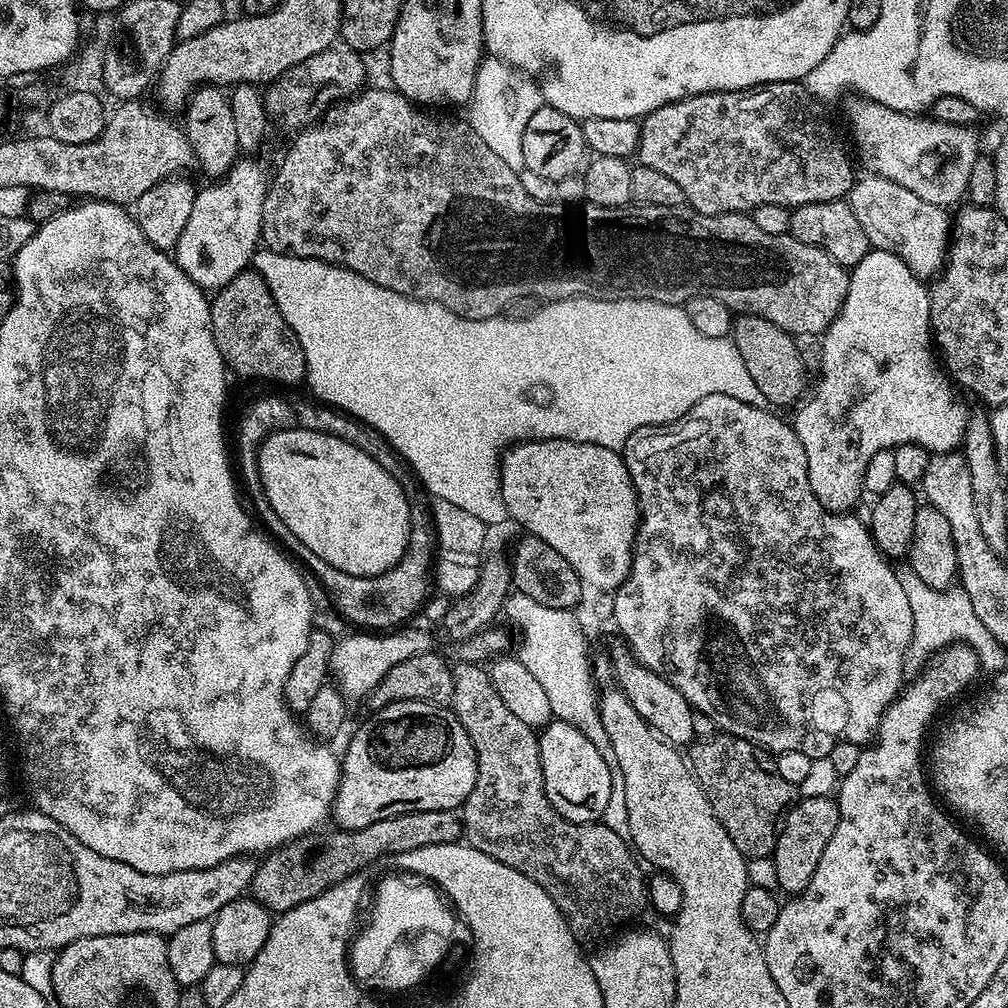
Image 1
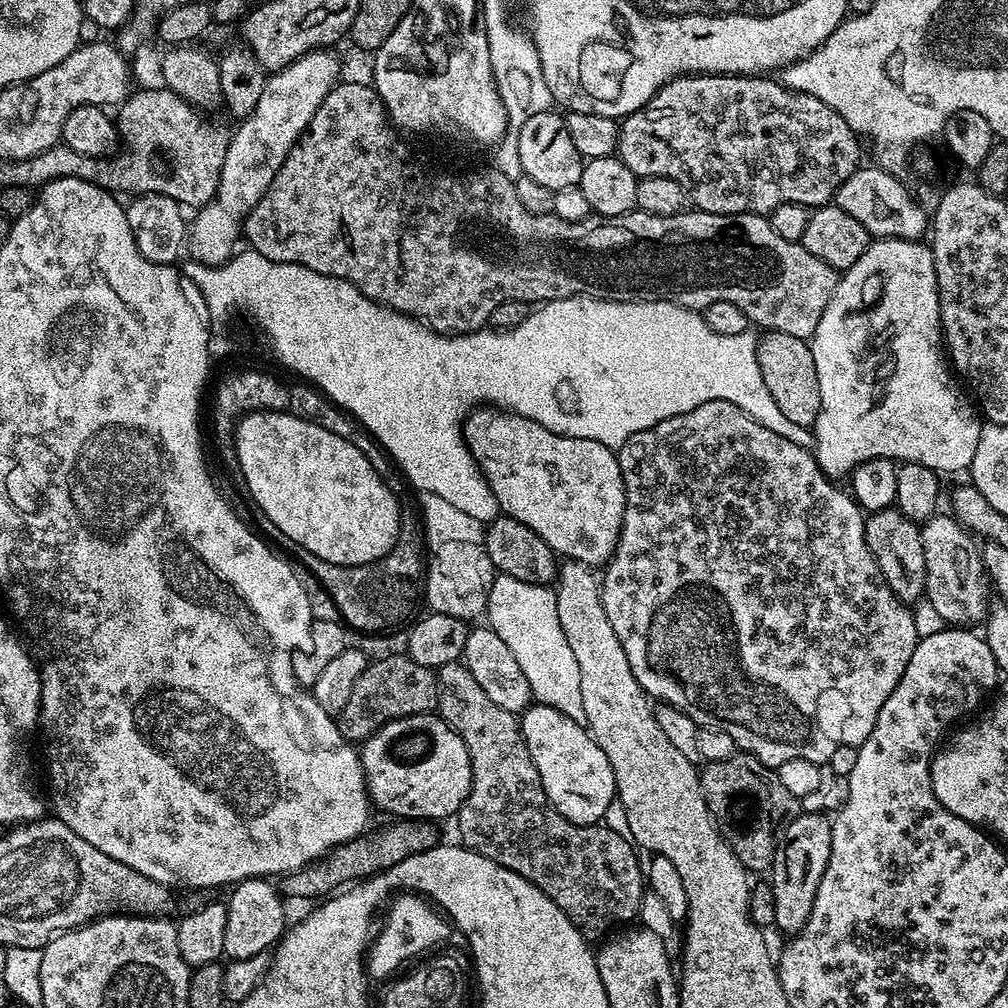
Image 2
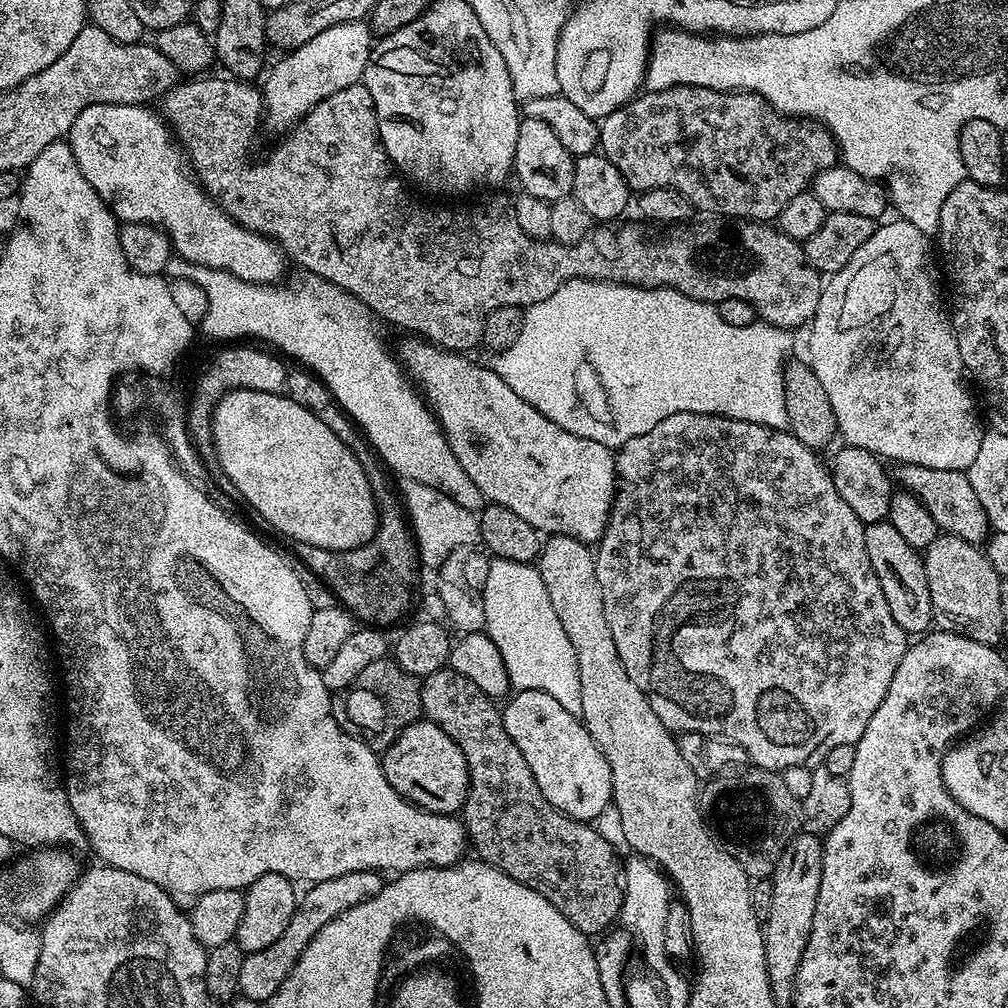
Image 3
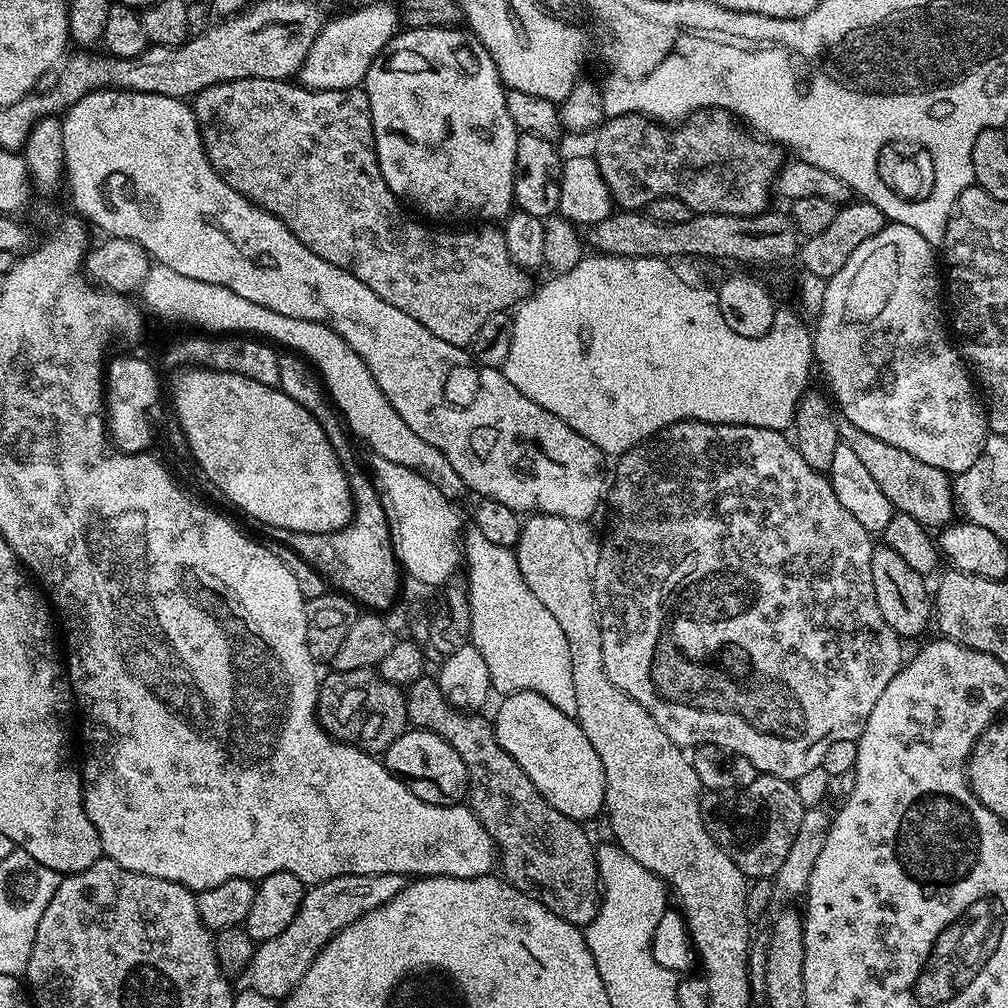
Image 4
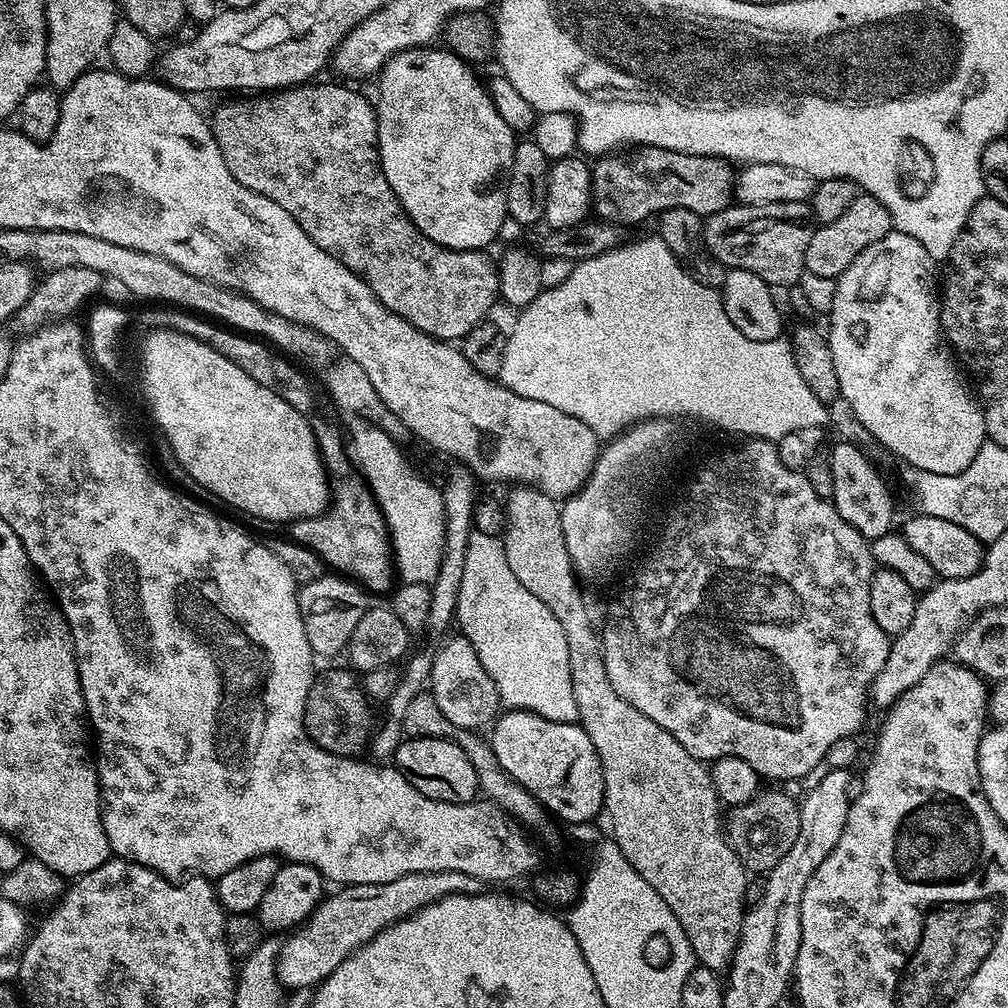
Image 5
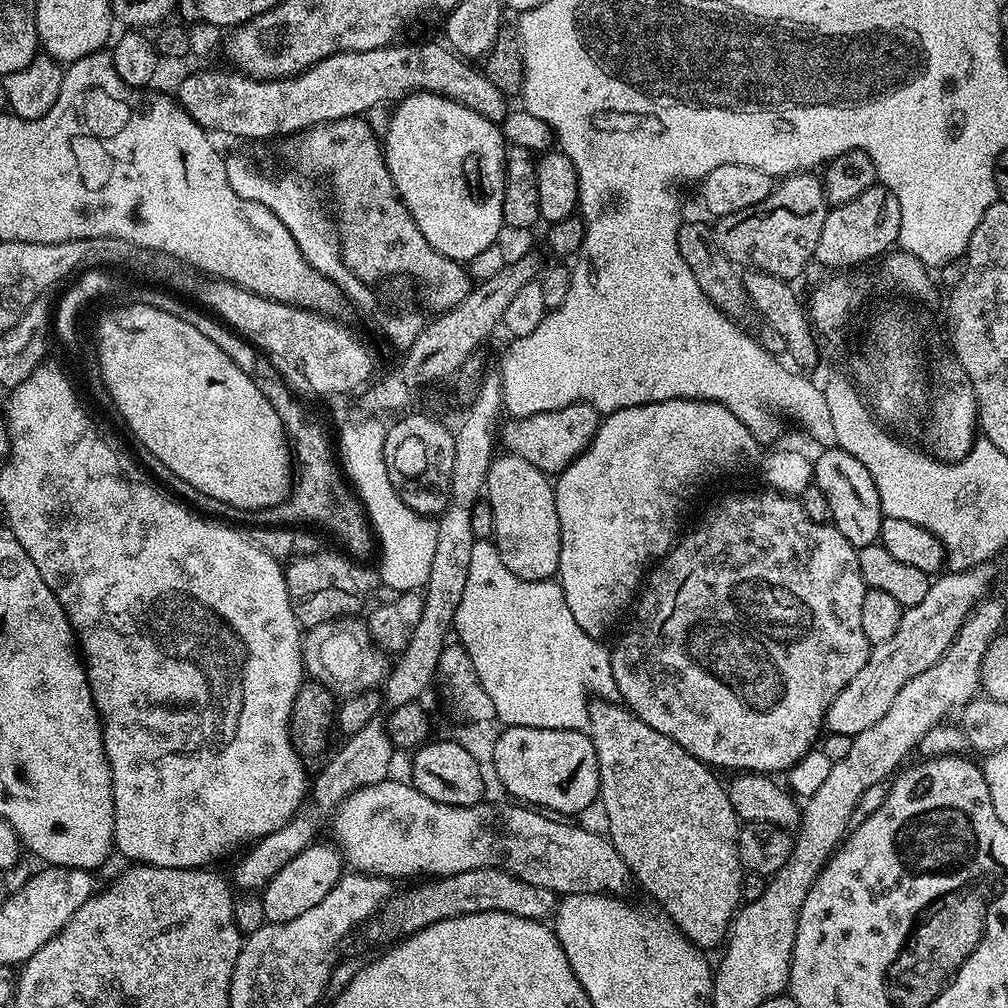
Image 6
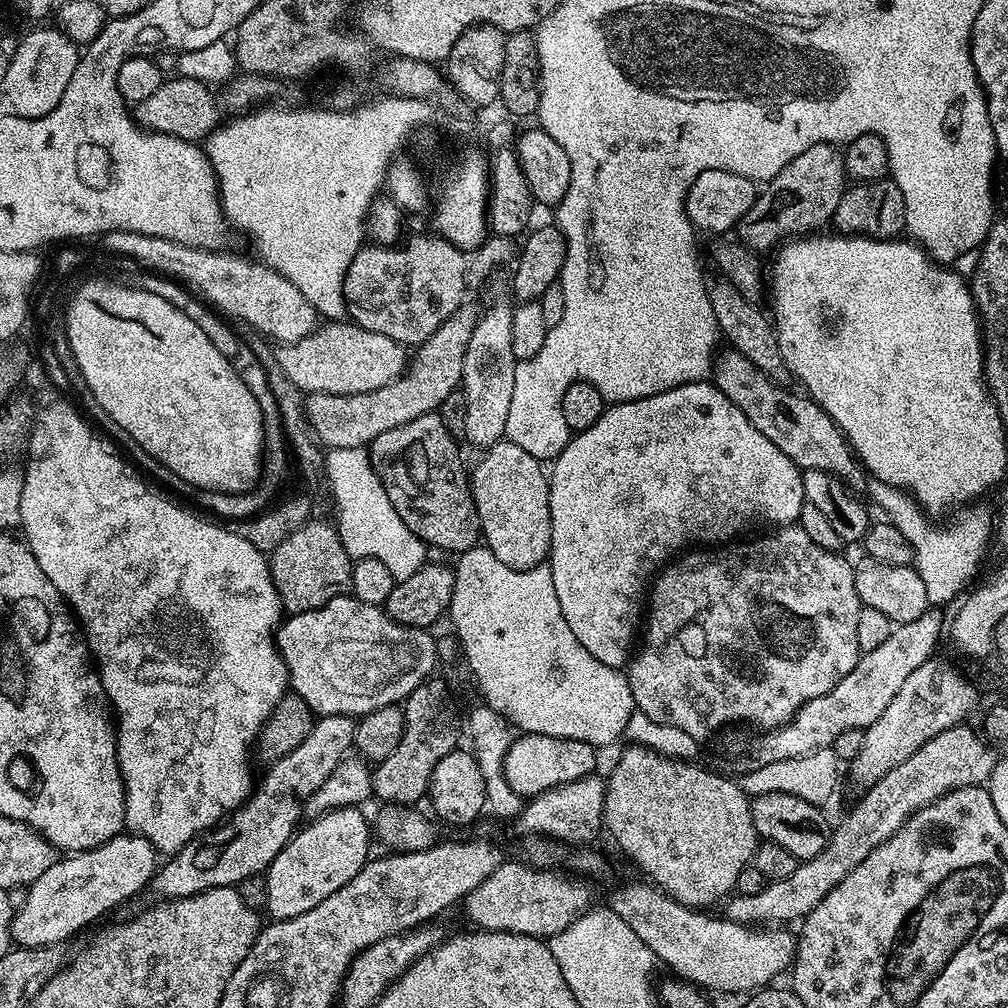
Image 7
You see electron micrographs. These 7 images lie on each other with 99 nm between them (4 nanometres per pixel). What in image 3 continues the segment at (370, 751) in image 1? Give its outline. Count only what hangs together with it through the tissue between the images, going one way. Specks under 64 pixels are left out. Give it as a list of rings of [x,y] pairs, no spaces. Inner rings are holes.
[[[427,718],[401,728],[396,740],[383,753],[382,763],[386,782],[409,802],[426,812],[456,814],[463,809],[468,796],[468,763],[458,745]]]

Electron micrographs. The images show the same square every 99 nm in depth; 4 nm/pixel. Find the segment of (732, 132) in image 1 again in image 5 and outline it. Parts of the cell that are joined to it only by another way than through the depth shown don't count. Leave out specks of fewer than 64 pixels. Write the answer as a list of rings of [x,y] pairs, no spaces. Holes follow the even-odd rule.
[[[637,147],[633,156],[624,154],[609,154],[601,156],[591,165],[592,169],[592,212],[607,224],[640,224],[643,220],[655,217],[657,214],[670,210],[672,207],[682,207],[692,210],[703,218],[713,216],[729,207],[734,200],[734,185],[737,169],[721,156],[695,156],[682,154],[665,148]]]

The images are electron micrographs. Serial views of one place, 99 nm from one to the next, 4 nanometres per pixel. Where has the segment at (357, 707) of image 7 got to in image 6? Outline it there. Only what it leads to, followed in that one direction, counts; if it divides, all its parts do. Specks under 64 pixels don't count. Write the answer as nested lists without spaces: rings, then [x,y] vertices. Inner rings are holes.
[[[341,618],[307,629],[302,647],[305,673],[326,682],[333,693],[344,692],[343,695],[349,697],[357,692],[371,692],[379,689],[388,678],[389,657],[373,642],[363,619]]]

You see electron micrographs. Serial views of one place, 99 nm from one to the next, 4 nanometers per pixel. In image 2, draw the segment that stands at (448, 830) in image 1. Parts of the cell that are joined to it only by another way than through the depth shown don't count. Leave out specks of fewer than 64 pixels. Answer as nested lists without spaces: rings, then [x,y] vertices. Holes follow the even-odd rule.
[[[396,818],[389,828],[369,830],[364,835],[354,838],[337,848],[331,848],[325,856],[321,856],[315,864],[307,864],[296,872],[289,872],[279,881],[278,887],[285,897],[297,896],[300,900],[312,900],[327,897],[353,882],[367,880],[377,872],[384,872],[390,866],[398,866],[402,858],[410,858],[410,854],[422,854],[441,843],[442,836],[431,820],[409,820]]]

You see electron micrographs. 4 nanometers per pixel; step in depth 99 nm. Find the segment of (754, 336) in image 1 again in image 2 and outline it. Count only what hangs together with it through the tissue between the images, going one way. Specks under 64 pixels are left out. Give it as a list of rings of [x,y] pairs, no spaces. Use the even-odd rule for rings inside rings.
[[[765,331],[756,341],[756,349],[758,370],[762,370],[762,382],[766,382],[778,410],[782,410],[782,415],[790,418],[794,426],[811,428],[816,423],[820,409],[818,370],[814,370],[811,343],[802,338],[794,338],[794,334]]]

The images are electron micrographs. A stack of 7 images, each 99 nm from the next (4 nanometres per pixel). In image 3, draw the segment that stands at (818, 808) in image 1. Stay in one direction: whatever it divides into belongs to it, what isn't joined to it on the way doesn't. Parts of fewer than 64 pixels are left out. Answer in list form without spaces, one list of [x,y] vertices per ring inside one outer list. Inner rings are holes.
[[[801,830],[782,850],[778,866],[771,874],[773,898],[769,916],[763,925],[764,953],[770,990],[780,1006],[791,1005],[796,994],[798,966],[802,966],[802,954],[806,954],[806,942],[810,942],[810,926],[814,926],[814,910],[818,906],[823,857],[821,837],[811,831]]]

